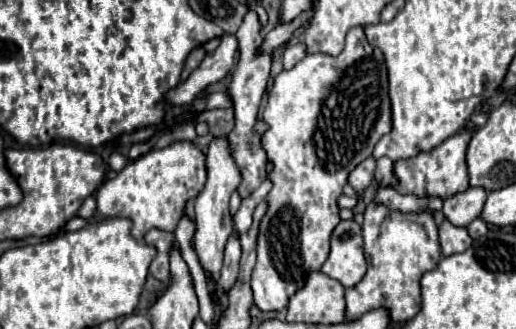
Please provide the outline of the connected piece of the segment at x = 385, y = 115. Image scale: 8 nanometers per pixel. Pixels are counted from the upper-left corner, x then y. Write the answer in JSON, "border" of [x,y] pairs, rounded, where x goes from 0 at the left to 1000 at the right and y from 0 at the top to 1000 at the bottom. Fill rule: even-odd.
{"border":[[[682,82],[659,167],[643,173],[628,161],[597,161],[566,210],[550,210],[535,234],[508,356],[523,380],[523,392],[508,410],[508,447],[531,495],[531,514],[519,532],[531,568],[516,599],[519,641],[504,678],[488,884],[492,921],[508,945],[543,945],[558,927],[558,909],[589,872],[597,830],[616,824],[632,793],[640,763],[640,714],[659,678],[651,605],[663,593],[663,568],[671,562],[678,520],[721,471],[736,416],[760,398],[752,216],[744,204],[740,155],[713,131],[702,82]]]}

